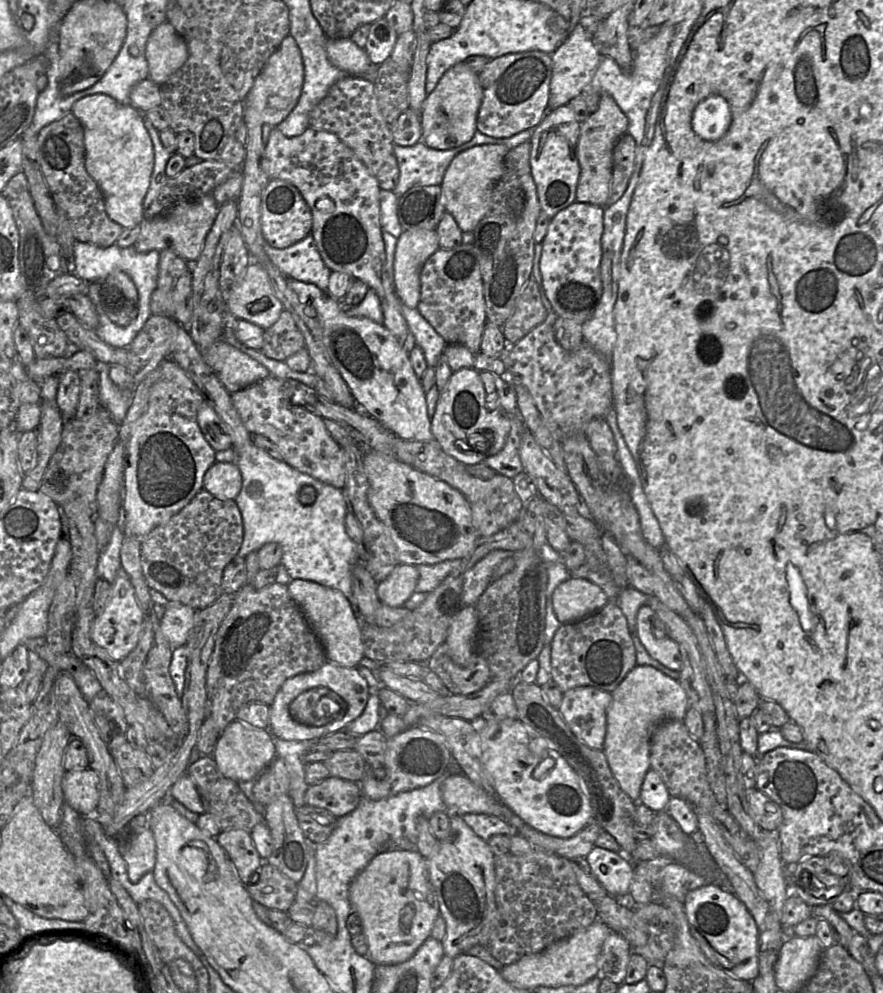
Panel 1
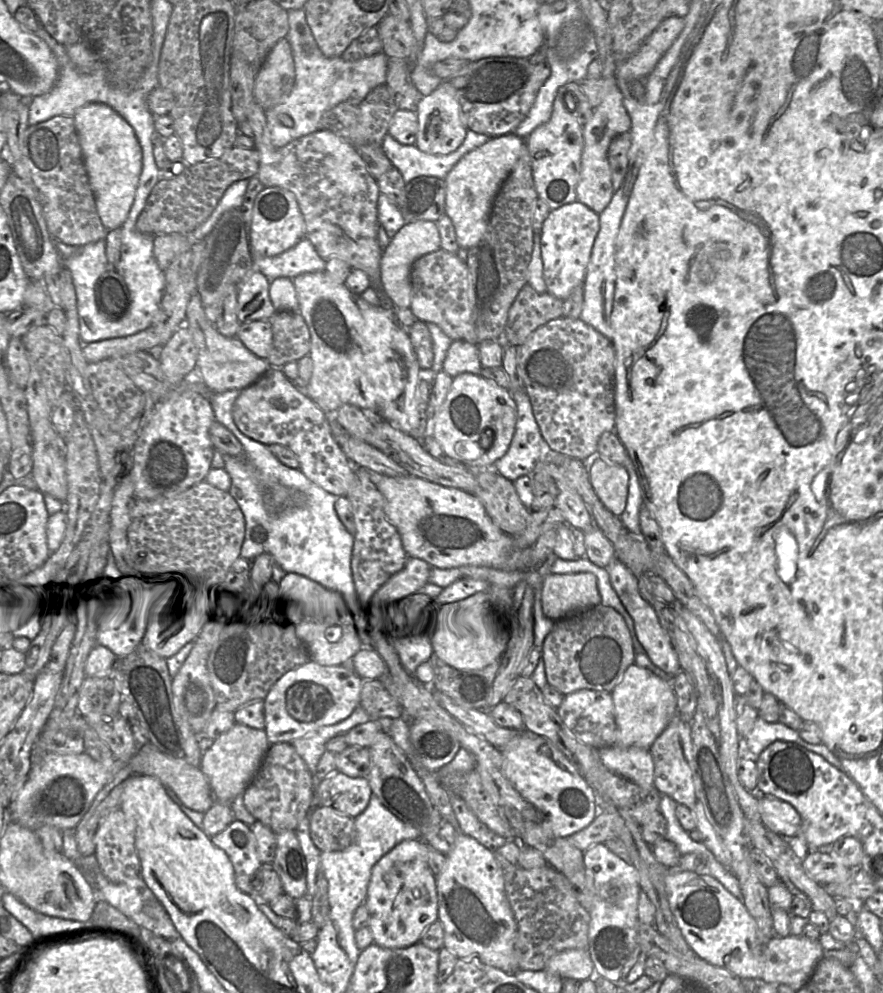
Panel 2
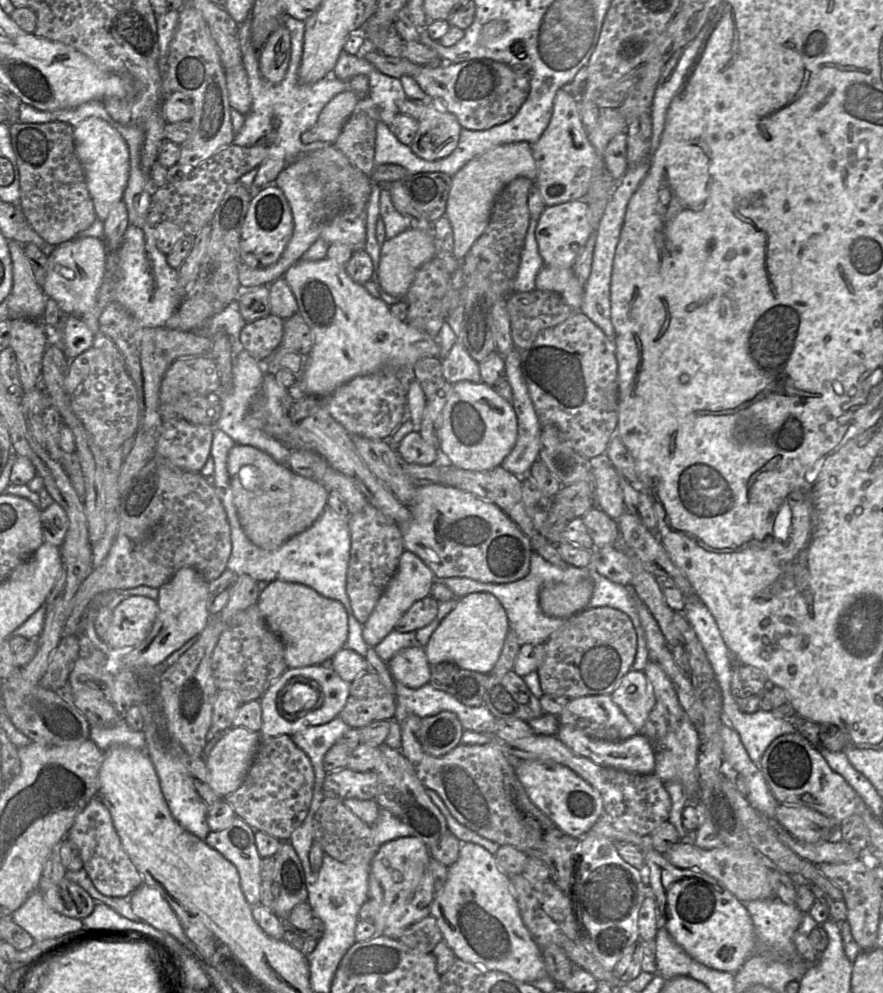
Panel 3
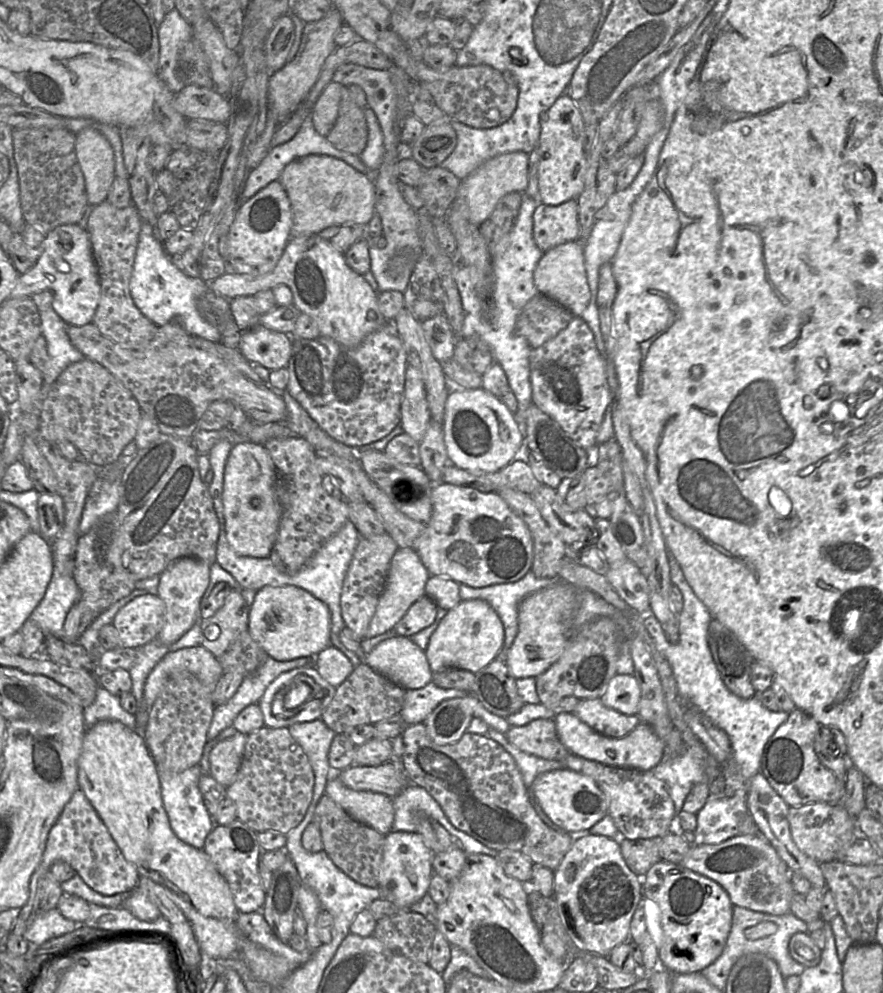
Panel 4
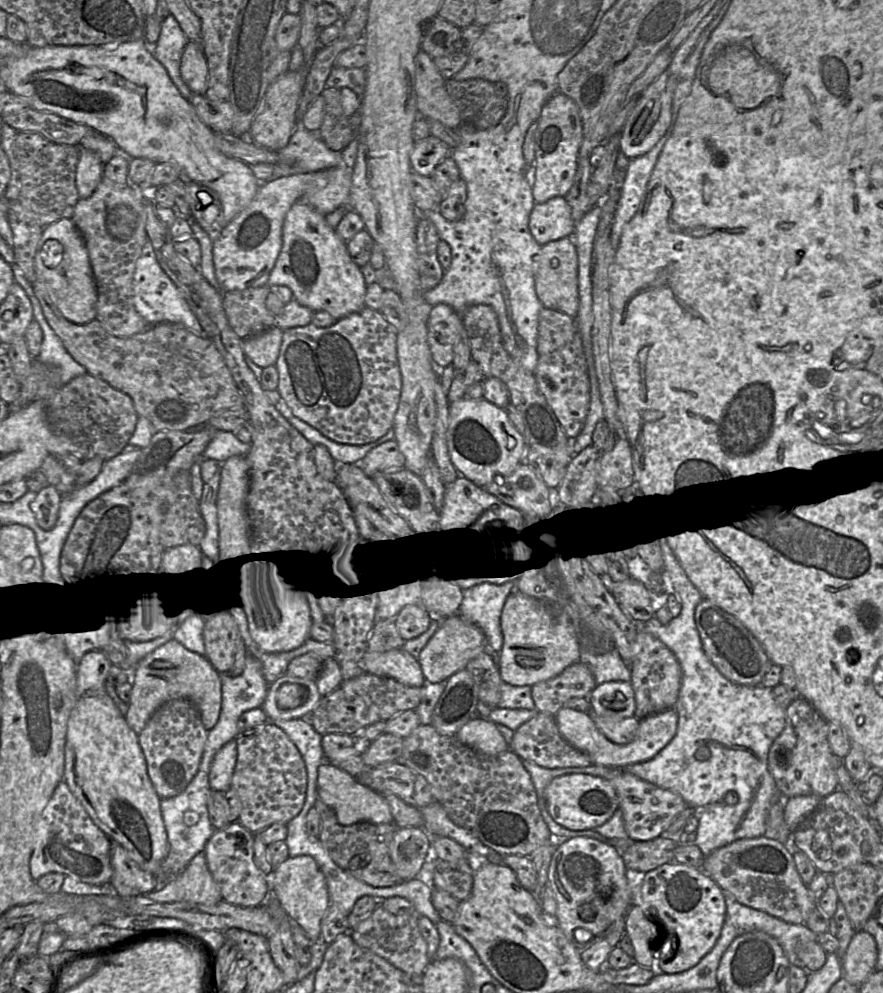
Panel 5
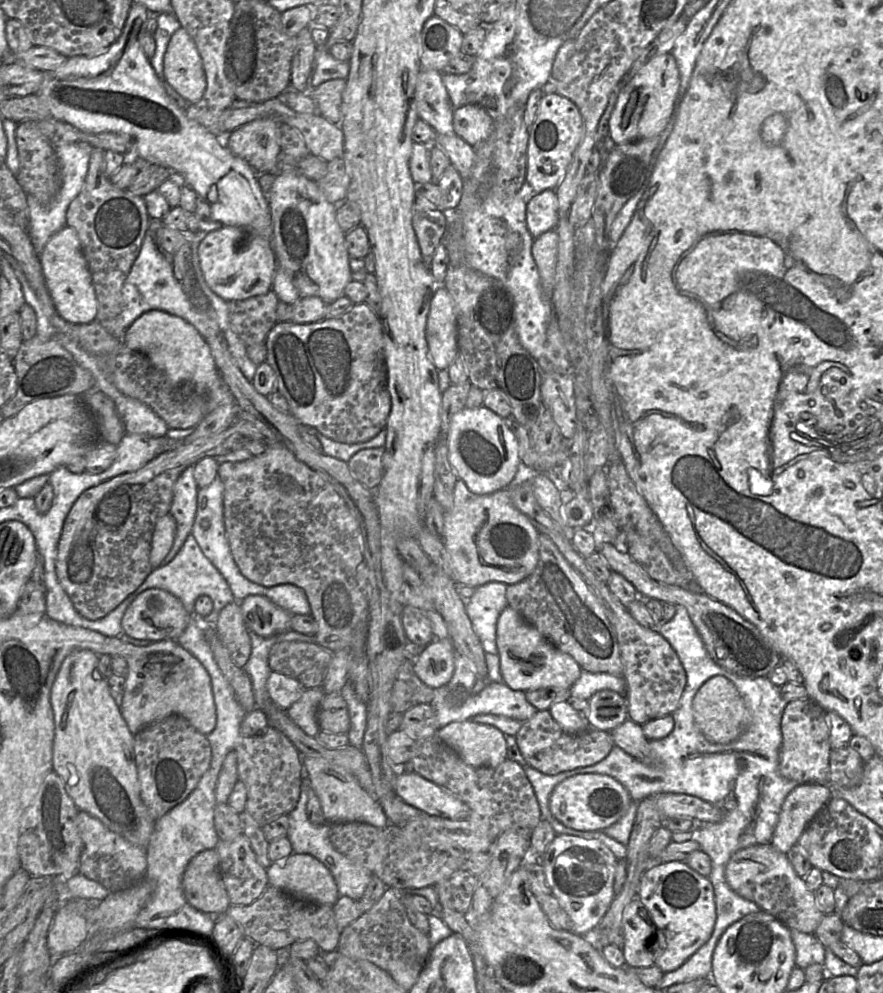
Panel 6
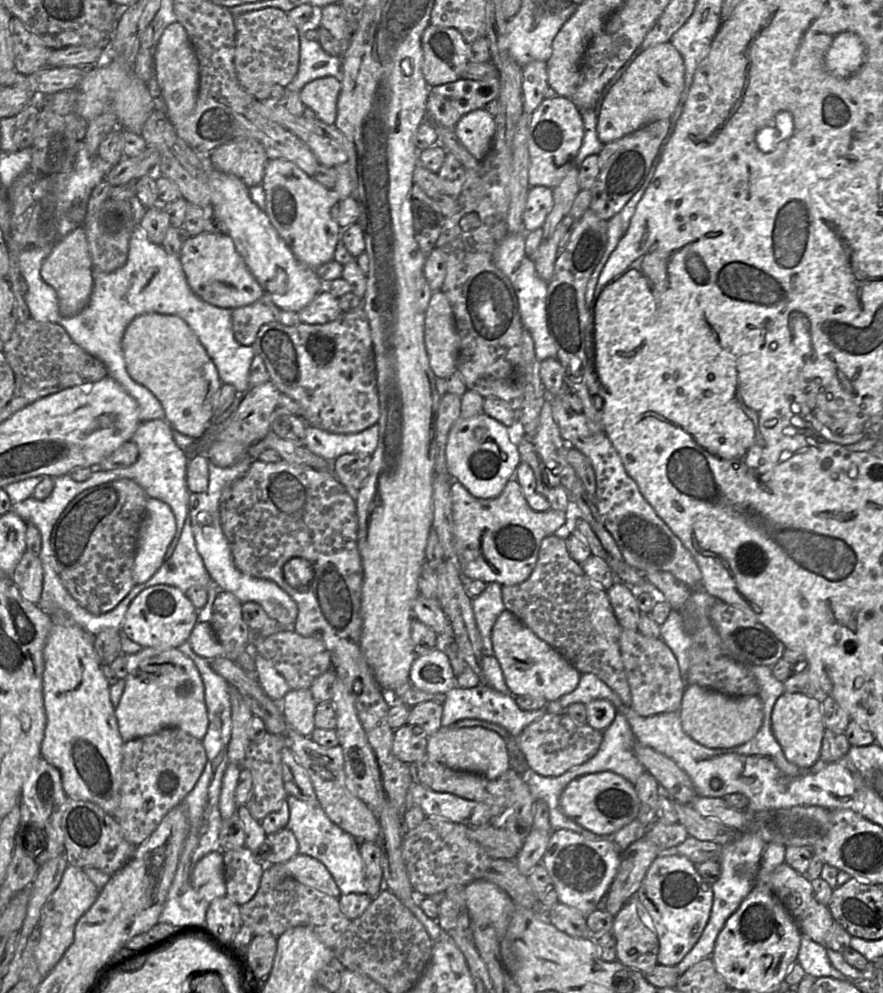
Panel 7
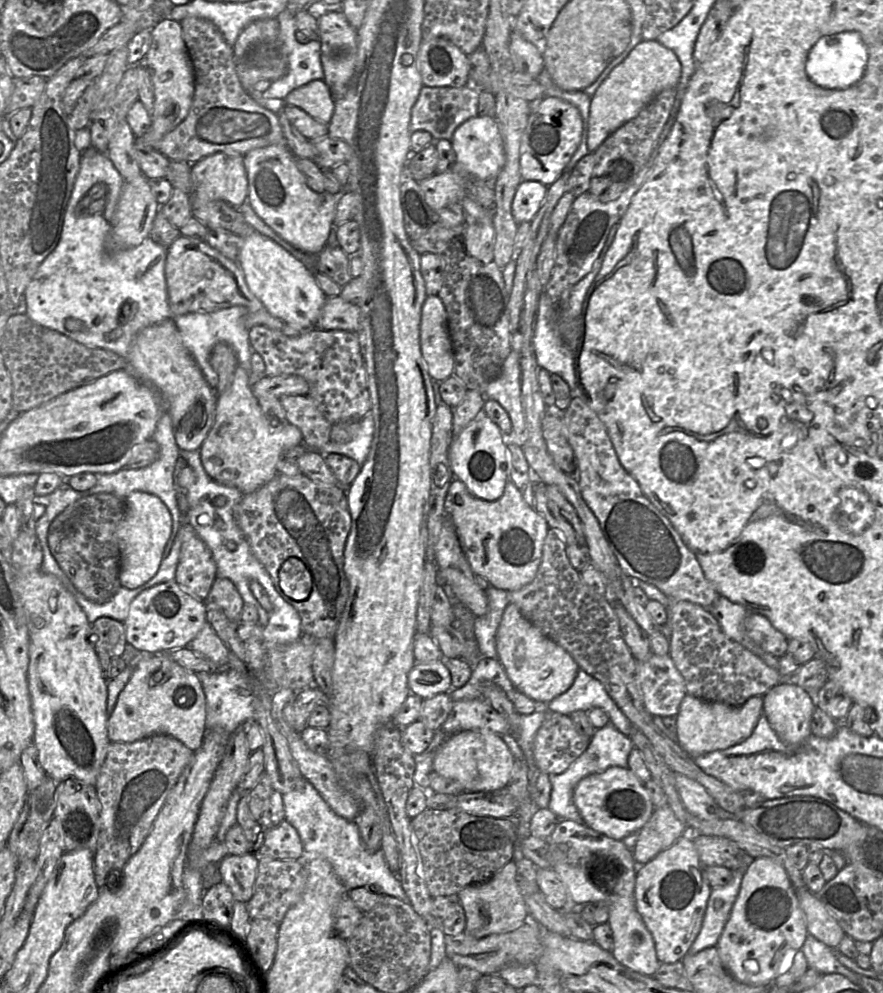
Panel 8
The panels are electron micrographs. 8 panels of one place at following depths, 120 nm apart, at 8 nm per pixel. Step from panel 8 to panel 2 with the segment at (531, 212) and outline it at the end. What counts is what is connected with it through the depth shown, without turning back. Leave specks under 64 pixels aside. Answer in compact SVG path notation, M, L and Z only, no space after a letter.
M579 201L550 210L540 231L543 278L548 293L565 300L573 289L583 285L598 231L599 214Z

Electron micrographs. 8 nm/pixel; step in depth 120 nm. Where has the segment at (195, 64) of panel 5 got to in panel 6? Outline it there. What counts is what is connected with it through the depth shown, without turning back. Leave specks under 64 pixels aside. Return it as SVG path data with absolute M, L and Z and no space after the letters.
M182 27L172 35L167 46L164 76L168 84L191 104L203 97L207 84L203 62L193 39Z

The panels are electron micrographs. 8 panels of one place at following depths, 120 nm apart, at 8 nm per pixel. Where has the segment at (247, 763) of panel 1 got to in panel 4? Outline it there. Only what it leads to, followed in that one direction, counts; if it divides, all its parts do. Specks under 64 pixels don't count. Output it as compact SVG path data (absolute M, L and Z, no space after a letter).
M236 733L218 743L210 753L210 775L224 787L230 786L240 768L247 735Z

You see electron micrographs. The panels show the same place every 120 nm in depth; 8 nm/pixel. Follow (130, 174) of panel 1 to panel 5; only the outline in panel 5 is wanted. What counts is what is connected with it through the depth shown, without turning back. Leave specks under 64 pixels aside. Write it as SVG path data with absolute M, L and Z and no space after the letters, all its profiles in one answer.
M79 148L75 181L81 199L90 197L95 191L103 178L103 165L96 152L86 148Z

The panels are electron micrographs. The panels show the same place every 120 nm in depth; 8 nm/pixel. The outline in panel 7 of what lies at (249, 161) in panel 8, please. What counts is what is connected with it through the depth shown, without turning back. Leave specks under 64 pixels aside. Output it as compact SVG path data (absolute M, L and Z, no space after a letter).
M285 159L268 160L261 184L265 191L264 211L295 257L312 269L334 260L342 229L333 218L332 208L341 196Z

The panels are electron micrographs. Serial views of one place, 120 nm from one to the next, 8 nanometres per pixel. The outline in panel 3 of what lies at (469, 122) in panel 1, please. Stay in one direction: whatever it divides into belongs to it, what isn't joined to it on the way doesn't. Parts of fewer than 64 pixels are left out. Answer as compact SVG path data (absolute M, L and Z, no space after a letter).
M427 98L425 110L418 121L419 128L409 145L418 157L435 161L455 150L462 129L455 115Z

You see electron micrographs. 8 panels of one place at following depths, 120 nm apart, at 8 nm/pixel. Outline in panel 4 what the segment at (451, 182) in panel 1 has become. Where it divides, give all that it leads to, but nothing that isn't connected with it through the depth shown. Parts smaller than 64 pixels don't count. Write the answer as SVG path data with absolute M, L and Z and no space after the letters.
M516 151L495 156L461 181L457 198L463 200L468 207L468 220L480 226L493 212L497 202L510 192L524 193L529 181L529 154Z

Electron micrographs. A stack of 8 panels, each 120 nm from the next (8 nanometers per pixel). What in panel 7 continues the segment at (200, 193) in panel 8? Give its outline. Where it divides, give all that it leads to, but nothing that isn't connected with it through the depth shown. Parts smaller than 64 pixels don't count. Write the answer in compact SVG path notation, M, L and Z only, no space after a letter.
M253 138L221 145L208 155L215 169L240 178L249 188L261 184L269 160L263 145Z

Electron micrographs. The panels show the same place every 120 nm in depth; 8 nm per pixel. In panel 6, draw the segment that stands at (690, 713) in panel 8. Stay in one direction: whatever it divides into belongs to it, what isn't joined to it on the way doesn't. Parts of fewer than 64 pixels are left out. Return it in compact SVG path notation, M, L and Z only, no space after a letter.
M724 676L706 680L696 692L693 703L693 719L696 727L711 743L728 744L735 741L751 722L751 713L735 685Z

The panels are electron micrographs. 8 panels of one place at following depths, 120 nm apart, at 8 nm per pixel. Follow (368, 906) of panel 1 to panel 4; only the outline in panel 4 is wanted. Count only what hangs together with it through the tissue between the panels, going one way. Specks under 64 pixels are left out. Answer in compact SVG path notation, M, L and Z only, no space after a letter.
M390 831L385 836L382 863L379 873L378 889L382 892L382 899L395 904L400 910L409 910L409 908L428 893L431 877L434 874L432 868L433 853L425 845L423 838L416 832Z

